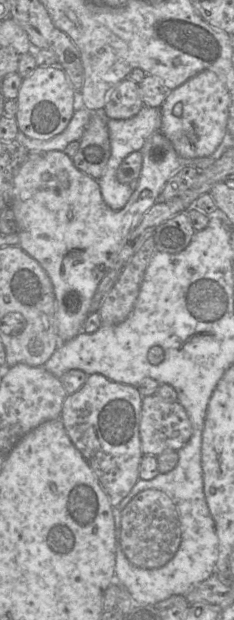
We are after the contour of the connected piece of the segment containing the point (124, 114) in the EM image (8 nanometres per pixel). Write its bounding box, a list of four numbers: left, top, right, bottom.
[103,75,144,120]

